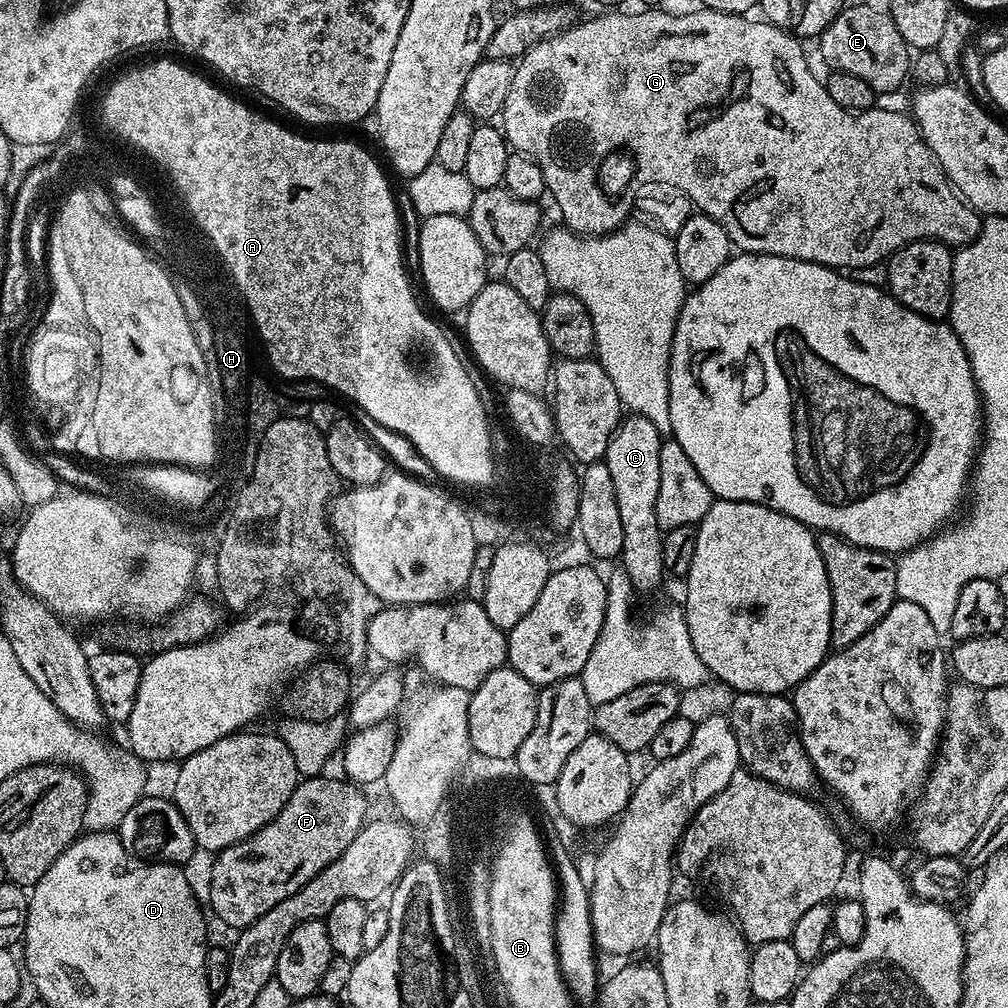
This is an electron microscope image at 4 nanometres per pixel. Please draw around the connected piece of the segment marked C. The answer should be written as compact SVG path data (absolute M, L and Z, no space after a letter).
M628 414L621 419L620 424L616 427L616 432L612 435L612 441L610 446L606 450L604 455L603 464L610 470L610 478L614 481L614 494L618 498L618 515L622 517L622 550L620 551L619 559L624 560L622 564L622 570L632 580L633 589L639 590L640 588L644 592L648 592L651 588L656 588L660 584L660 579L665 579L666 573L664 571L664 532L658 526L656 521L656 503L658 502L658 454L660 453L660 445L662 443L662 433L656 429L654 422L650 422L650 418L642 418L635 414Z

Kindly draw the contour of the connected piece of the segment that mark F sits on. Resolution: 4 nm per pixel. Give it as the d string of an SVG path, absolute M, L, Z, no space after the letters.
M328 774L310 776L301 779L296 785L294 794L282 806L282 810L262 830L258 830L250 838L238 842L234 846L224 848L215 853L212 864L212 877L208 880L208 900L212 903L212 912L224 924L229 924L233 930L244 928L254 923L266 910L278 906L290 894L294 894L310 878L314 878L334 858L338 858L354 842L366 823L368 800L361 789L347 779L331 780Z

